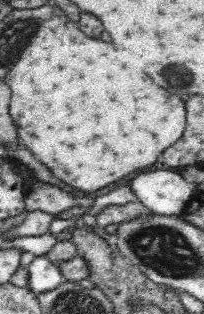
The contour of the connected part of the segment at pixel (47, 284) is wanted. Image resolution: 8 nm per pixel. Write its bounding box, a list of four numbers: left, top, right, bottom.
[27,254,62,295]

